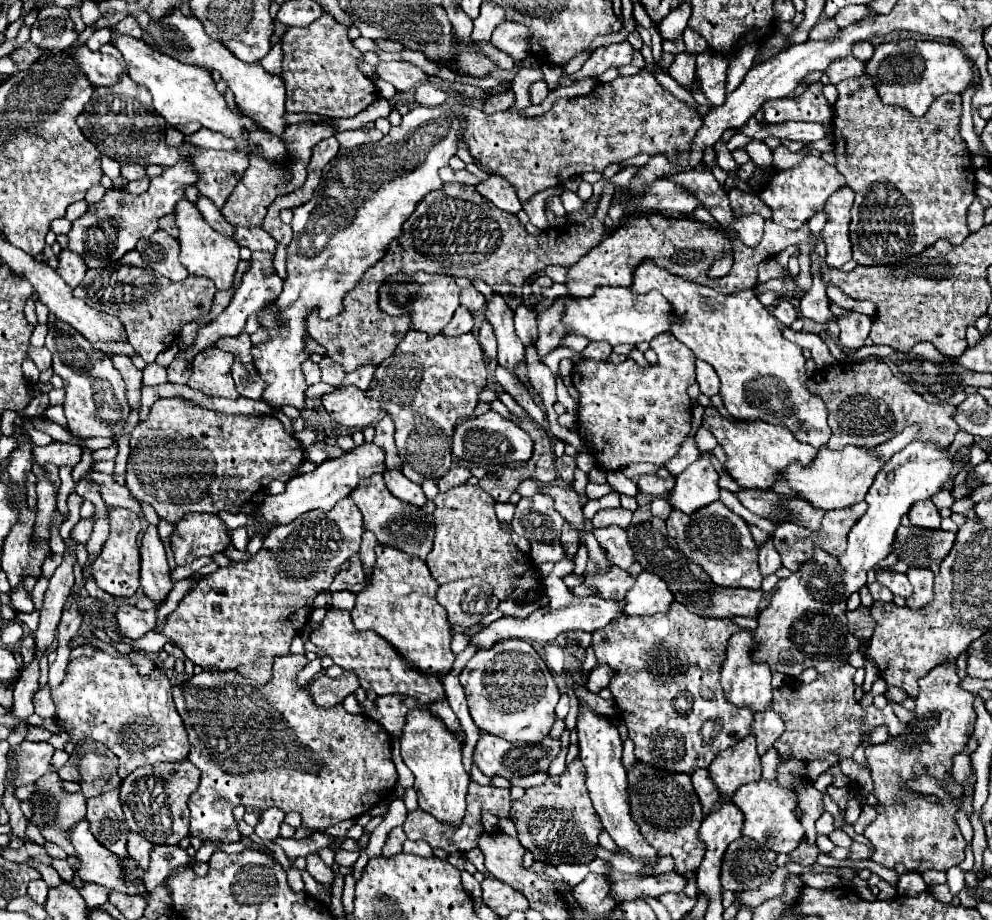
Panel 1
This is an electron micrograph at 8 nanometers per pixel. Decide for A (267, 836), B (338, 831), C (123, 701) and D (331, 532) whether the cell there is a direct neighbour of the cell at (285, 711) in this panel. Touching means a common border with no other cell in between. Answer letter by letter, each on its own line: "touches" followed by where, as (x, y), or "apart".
A: touches (275, 807)
B: touches (338, 823)
C: touches (181, 721)
D: touches (248, 677)

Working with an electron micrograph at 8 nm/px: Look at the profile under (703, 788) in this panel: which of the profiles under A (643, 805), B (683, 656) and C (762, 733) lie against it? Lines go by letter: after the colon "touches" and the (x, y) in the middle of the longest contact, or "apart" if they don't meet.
A: touches (697, 796)
B: touches (698, 769)
C: apart

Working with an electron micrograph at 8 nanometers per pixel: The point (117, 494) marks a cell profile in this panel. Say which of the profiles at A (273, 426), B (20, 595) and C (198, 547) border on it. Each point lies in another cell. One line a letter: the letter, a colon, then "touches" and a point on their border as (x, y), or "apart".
A: touches (131, 494)
B: apart
C: apart

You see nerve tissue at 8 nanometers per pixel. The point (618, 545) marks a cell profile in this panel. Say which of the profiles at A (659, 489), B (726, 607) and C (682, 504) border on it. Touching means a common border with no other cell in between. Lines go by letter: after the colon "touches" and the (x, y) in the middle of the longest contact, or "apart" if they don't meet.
A: apart
B: touches (630, 543)
C: apart

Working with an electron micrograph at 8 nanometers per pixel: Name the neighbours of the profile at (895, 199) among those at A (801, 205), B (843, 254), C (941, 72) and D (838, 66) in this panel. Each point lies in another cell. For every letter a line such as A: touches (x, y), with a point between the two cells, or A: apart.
A: touches (841, 175)
B: touches (850, 220)
C: touches (901, 106)
D: touches (849, 78)

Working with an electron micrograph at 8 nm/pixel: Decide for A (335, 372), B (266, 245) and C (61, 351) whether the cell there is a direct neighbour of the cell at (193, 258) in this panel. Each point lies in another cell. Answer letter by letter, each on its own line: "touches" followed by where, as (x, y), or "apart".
A: apart
B: touches (236, 242)
C: apart

